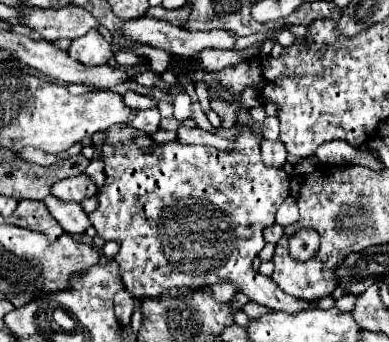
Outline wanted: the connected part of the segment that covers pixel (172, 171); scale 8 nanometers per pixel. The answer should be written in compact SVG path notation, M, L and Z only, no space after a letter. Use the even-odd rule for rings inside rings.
M119 124L119 126L107 128L103 144L101 144L101 160L105 164L105 184L99 190L99 208L93 214L89 214L89 218L91 218L93 228L97 230L97 234L101 238L105 238L105 240L117 240L121 244L121 250L115 256L115 262L119 264L119 272L121 272L125 288L133 296L137 296L137 298L143 298L143 296L157 298L165 288L171 288L171 286L205 288L205 286L213 286L213 284L219 284L219 282L233 282L233 284L239 286L239 292L243 292L243 294L249 296L249 300L259 302L259 304L267 306L269 310L277 310L277 312L281 310L281 312L287 312L287 314L297 314L297 312L303 312L307 308L313 308L315 302L307 302L307 300L299 300L299 298L291 298L289 294L283 294L283 290L279 290L279 286L275 286L275 282L271 278L267 278L267 276L263 276L263 274L259 274L259 272L255 272L251 268L255 256L265 246L263 228L267 228L267 226L271 226L275 222L277 208L289 196L289 176L285 174L285 170L281 170L281 168L267 168L261 162L259 140L251 132L253 128L249 124L241 124L241 130L243 130L243 134L233 142L235 150L227 154L227 152L215 150L211 146L187 146L187 144L181 144L177 140L175 142L167 142L167 144L155 144L149 134L139 134L139 130L131 130L131 126L127 126L127 124Z

